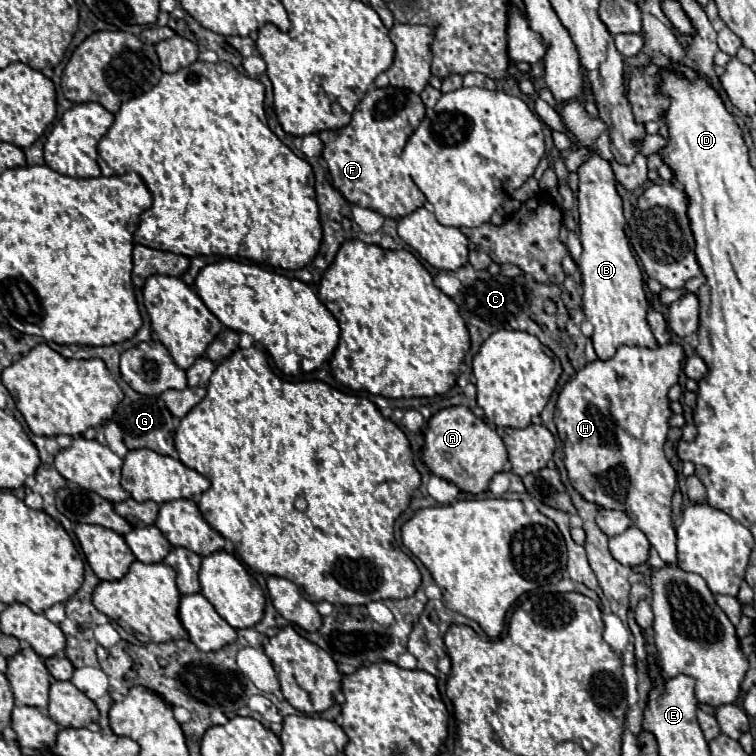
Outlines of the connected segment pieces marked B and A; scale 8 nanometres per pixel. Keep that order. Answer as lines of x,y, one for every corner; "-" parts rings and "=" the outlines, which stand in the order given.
590,151
588,159
578,167
578,225
582,255
578,269
582,273
582,307
586,319
594,325
592,341
600,359
610,359
620,343
656,347
656,339
646,321
648,301
644,295
642,271
630,251
624,233
622,197
616,191
616,177
606,159
=
456,405
446,407
434,413
428,419
428,427
424,431
424,449
422,461
424,465
438,477
454,483
466,493
482,493
488,489
490,479
504,469
508,461
508,453
504,441
484,419
478,419
468,407

